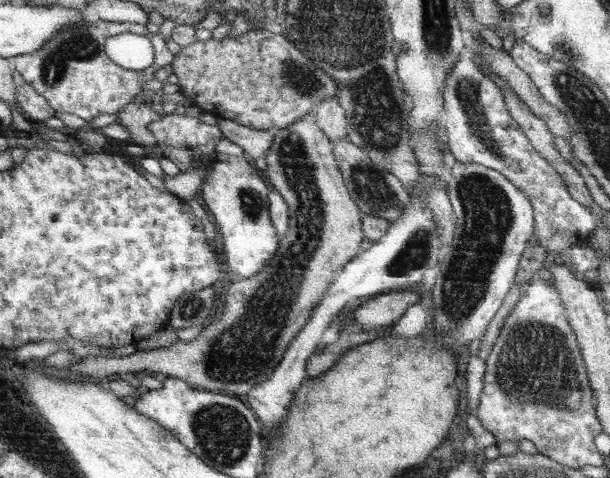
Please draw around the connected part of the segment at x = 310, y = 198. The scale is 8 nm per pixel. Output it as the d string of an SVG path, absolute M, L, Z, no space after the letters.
M307 114L299 122L278 129L275 135L275 143L265 156L268 166L264 173L274 189L288 202L291 226L269 265L252 278L230 281L224 306L220 308L222 316L206 324L193 340L185 343L178 339L167 347L137 351L131 356L119 356L119 358L89 356L67 369L99 381L105 377L129 377L137 372L149 370L153 373L168 374L169 377L182 378L199 390L216 391L221 394L232 393L241 398L245 398L255 386L271 377L287 352L287 347L311 320L311 313L323 301L326 291L330 289L336 276L343 271L347 263L361 253L359 246L366 237L362 223L364 213L359 209L358 202L355 202L350 188L346 186L346 180L334 154L334 143L319 126L316 114Z

